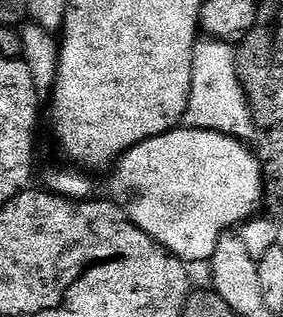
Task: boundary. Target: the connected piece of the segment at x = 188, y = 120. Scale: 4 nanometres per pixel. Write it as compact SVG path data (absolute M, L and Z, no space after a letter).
M199 40L194 43L192 92L188 96L184 122L191 130L215 130L239 140L254 138L250 103L246 101L246 93L238 83L236 50L231 43L213 40Z

